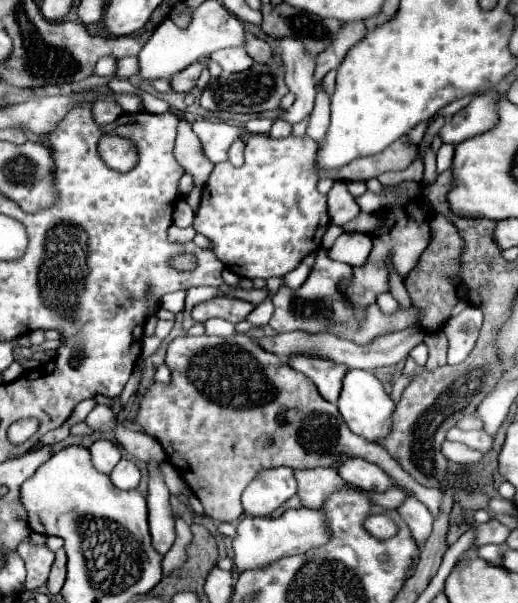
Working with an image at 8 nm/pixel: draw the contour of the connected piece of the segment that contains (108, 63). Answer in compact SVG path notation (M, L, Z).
M103 58L103 60L99 60L99 64L95 66L95 76L107 76L107 78L111 78L113 76L113 72L115 72L115 58Z

